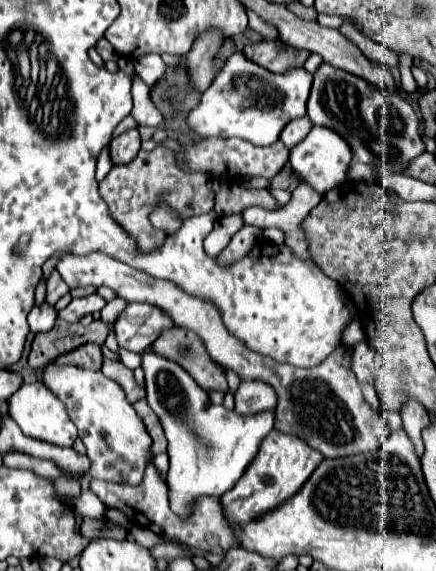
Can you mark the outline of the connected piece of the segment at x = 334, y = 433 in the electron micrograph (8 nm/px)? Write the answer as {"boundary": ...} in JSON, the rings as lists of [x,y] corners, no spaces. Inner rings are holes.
{"boundary":[[[92,252],[86,256],[62,256],[58,262],[58,272],[62,280],[70,288],[78,286],[108,286],[116,290],[116,294],[128,302],[148,302],[162,312],[166,312],[174,324],[186,326],[198,336],[202,336],[210,356],[226,368],[232,368],[240,374],[242,380],[264,380],[278,392],[276,406],[276,428],[282,432],[290,432],[302,440],[306,440],[312,448],[320,450],[324,458],[340,458],[362,454],[370,450],[382,448],[384,440],[390,434],[388,422],[366,404],[362,390],[358,388],[354,370],[352,370],[352,352],[354,346],[338,342],[336,350],[314,368],[298,368],[292,364],[276,362],[270,356],[262,356],[252,352],[242,340],[232,336],[222,322],[222,314],[214,304],[184,292],[170,280],[154,278],[146,272],[140,272],[116,258],[110,258],[100,252]]]}

